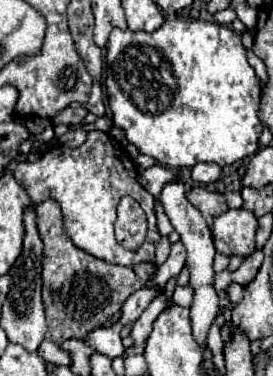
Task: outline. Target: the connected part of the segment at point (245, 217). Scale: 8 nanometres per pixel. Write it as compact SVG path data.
M239 208L217 216L213 222L213 240L217 252L241 258L253 254L255 230L257 230L257 218L255 214L251 214L251 210Z

